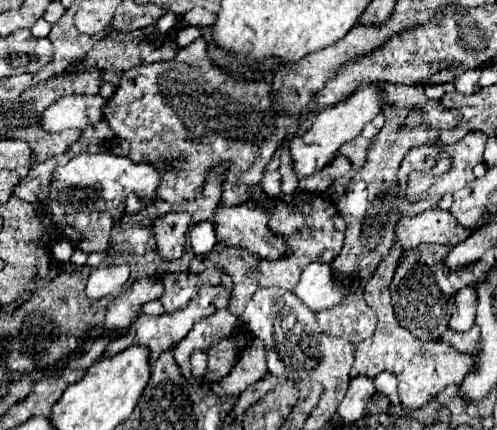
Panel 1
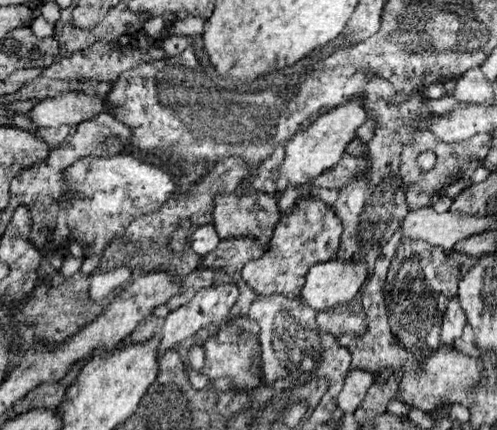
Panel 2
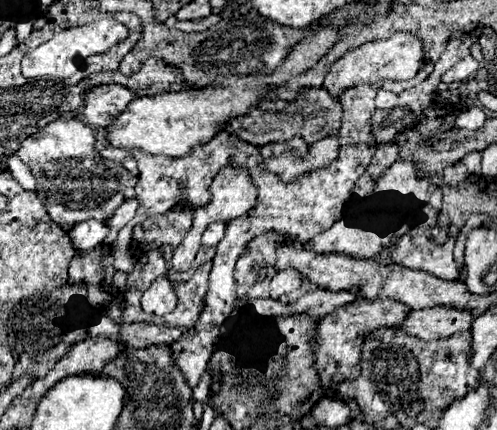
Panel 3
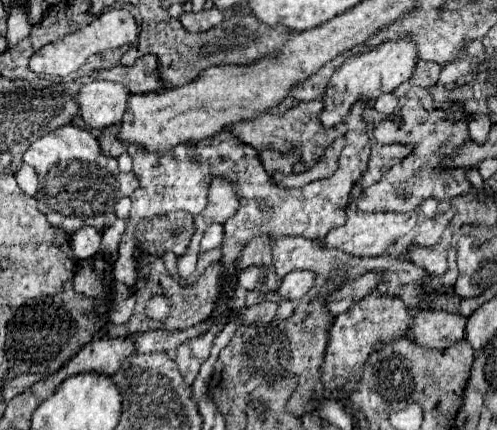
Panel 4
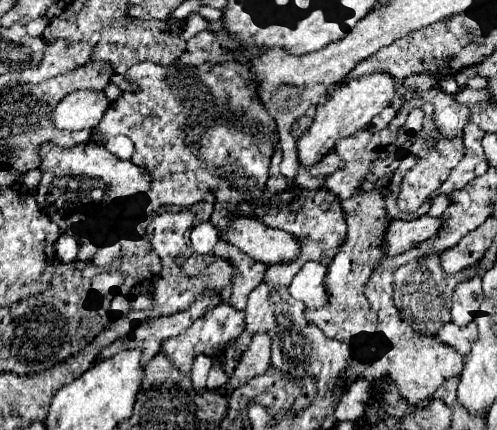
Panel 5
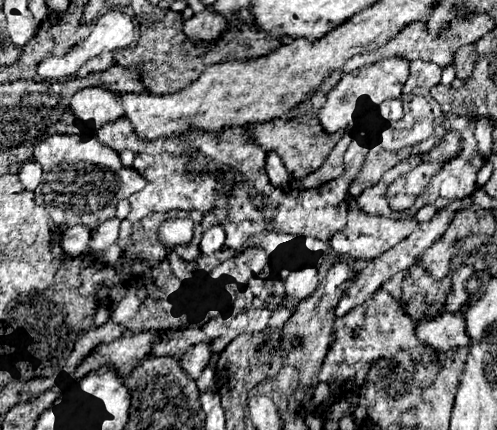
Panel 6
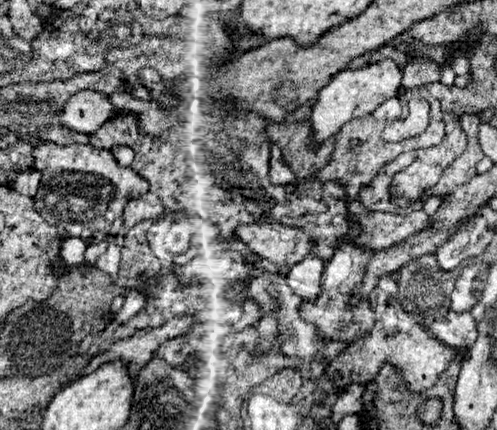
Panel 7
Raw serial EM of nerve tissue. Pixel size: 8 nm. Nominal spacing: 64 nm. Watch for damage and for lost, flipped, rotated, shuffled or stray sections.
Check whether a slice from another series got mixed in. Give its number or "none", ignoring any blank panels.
none

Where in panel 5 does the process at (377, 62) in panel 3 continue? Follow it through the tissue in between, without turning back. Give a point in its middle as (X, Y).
(350, 107)

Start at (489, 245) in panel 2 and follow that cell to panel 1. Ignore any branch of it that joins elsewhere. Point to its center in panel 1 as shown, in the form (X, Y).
(472, 249)

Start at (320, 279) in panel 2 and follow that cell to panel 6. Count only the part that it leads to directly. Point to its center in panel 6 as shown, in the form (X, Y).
(301, 286)

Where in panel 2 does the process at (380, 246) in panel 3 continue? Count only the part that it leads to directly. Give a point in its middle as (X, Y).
(442, 229)

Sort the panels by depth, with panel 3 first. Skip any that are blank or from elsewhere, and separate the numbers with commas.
3, 4, 6, 7, 5, 1, 2

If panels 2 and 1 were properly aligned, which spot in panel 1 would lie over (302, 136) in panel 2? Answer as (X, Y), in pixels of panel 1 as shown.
(302, 139)

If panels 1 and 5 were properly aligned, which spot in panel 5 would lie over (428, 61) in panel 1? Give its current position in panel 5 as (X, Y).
(428, 61)

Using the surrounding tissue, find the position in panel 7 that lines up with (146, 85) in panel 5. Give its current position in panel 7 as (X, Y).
(146, 89)

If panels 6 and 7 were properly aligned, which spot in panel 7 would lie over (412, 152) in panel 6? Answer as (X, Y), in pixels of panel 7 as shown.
(411, 146)

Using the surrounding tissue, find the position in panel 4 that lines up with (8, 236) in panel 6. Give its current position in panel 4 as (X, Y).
(13, 244)

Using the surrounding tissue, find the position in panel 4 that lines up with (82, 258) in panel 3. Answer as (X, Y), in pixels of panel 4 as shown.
(86, 265)

